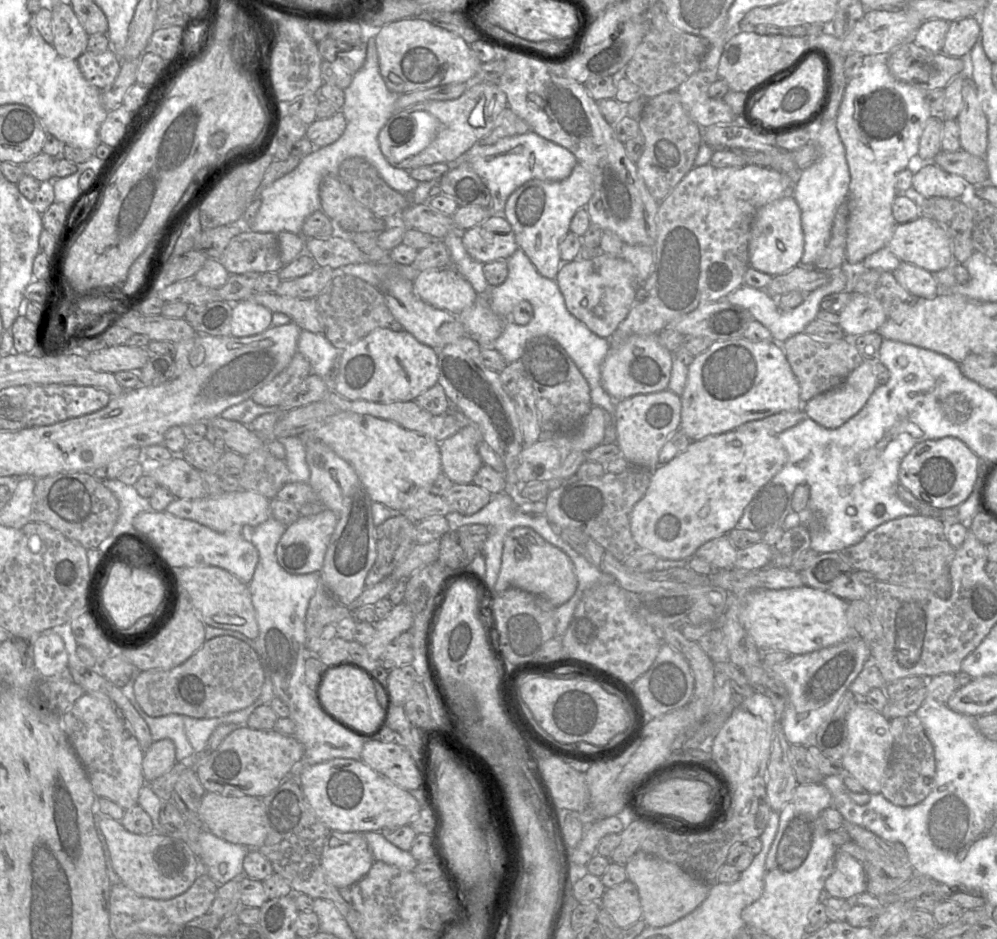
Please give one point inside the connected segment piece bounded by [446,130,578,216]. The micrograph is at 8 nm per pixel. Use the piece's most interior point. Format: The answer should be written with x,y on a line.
504,166

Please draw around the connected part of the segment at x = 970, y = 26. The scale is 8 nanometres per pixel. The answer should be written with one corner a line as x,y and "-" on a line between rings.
966,17
949,23
942,52
952,57
970,53
981,34
979,17

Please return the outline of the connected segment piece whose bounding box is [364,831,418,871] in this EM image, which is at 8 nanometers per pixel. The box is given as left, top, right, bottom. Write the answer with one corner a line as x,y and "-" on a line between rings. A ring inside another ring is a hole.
380,831
364,833
374,861
382,861
402,870
412,871
418,862
409,851
404,851
390,843

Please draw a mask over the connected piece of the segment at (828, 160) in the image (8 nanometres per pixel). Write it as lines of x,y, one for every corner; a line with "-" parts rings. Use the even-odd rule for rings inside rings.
828,109
811,127
813,142
818,149
818,159
804,169
794,186
793,198
801,211
804,251
800,265
813,266
815,259
827,246
837,208
846,202
849,193
850,171
845,148
836,128
836,119
825,119

